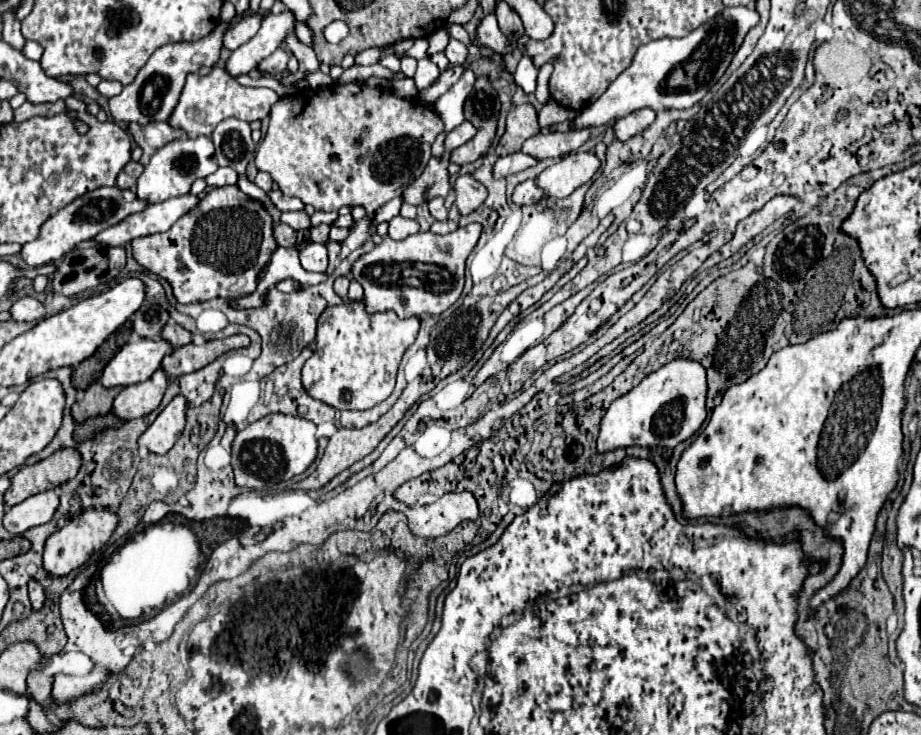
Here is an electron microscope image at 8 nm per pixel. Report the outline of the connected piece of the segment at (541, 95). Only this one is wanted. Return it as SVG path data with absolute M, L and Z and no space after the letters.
M551 63L544 64L538 70L535 96L541 104L546 104L551 97L548 83L552 71L553 71L553 65Z

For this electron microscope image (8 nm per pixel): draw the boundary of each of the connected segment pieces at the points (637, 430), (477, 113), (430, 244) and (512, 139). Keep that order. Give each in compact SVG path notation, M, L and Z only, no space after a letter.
M678 357L640 381L632 391L618 397L606 411L598 451L614 451L618 447L676 447L692 437L706 419L706 369L686 357Z
M478 77L472 93L464 103L464 119L476 127L476 135L450 153L450 161L456 165L472 163L480 159L496 135L500 101L486 77Z
M480 223L458 227L448 235L436 233L414 233L402 241L384 237L370 253L362 255L354 267L354 279L364 287L366 311L394 311L400 319L412 315L440 315L446 311L462 293L464 287L464 261L476 247L480 237Z
M530 103L512 107L508 117L506 117L506 133L502 135L502 139L496 147L496 153L500 157L504 157L504 155L520 151L522 143L526 139L538 135L538 131L540 131L538 115Z

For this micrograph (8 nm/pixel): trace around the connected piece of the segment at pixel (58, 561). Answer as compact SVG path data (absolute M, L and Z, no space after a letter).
M84 509L82 513L72 517L70 523L66 523L62 529L58 529L54 535L50 535L50 539L46 541L46 549L44 549L44 569L52 577L62 577L78 567L82 567L110 539L116 525L118 525L118 515L114 511Z

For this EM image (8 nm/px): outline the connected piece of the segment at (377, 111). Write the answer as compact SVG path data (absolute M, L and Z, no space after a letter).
M334 83L326 89L302 89L294 95L280 97L270 109L270 125L258 143L256 167L270 173L280 191L298 197L316 211L338 211L340 207L364 207L374 213L390 199L402 195L430 161L430 147L444 129L436 111L420 99L398 99L390 91L378 91L364 83Z

